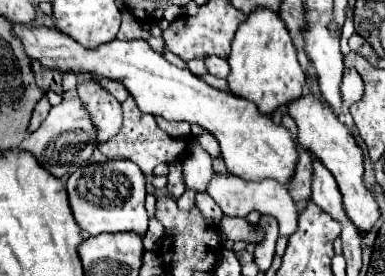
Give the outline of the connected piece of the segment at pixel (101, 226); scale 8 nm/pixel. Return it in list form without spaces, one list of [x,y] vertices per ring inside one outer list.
[[[127,159],[87,163],[69,175],[65,187],[79,227],[89,235],[125,231],[135,231],[139,235],[147,233],[149,215],[145,209],[145,175],[135,163]]]

